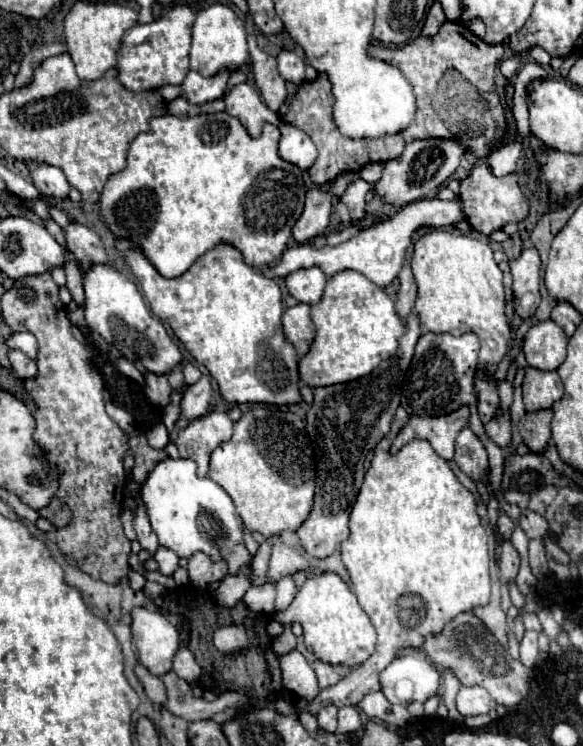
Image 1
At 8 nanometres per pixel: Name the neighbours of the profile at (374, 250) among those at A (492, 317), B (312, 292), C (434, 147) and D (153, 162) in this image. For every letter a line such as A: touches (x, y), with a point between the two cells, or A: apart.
A: touches (441, 228)
B: touches (306, 268)
C: touches (418, 200)
D: touches (278, 260)

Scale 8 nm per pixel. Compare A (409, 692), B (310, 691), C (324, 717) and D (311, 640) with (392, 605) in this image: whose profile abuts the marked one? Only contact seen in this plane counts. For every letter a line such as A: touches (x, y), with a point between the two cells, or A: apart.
A: touches (380, 672)
B: touches (310, 699)
C: touches (327, 705)
D: touches (370, 621)

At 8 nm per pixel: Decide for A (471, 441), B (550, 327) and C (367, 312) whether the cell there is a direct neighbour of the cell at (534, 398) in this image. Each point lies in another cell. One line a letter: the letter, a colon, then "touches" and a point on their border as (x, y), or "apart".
A: apart
B: touches (541, 369)
C: apart

